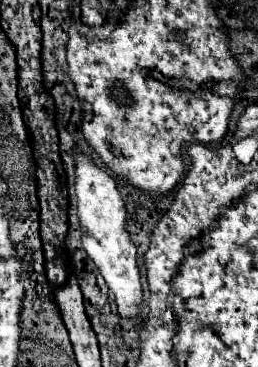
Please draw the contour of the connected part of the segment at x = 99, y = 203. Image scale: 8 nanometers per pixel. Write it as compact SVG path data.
M77 153L75 157L75 189L79 199L79 219L83 227L83 247L87 255L95 261L99 267L99 273L103 275L109 291L115 295L119 315L123 319L137 321L141 315L143 305L143 289L139 281L139 267L137 267L137 253L135 245L129 241L129 235L125 231L125 205L117 191L115 179L105 173L103 169L95 167L91 159Z

